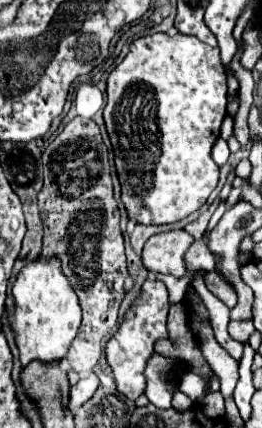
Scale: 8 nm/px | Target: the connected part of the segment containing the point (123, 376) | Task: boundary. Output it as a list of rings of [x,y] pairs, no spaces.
[[[147,279],[143,283],[143,293],[147,295],[147,299],[135,299],[135,317],[133,319],[125,319],[123,325],[119,327],[119,331],[109,339],[107,347],[105,347],[105,357],[107,363],[113,369],[115,381],[117,381],[117,389],[119,393],[123,393],[129,399],[137,399],[143,391],[145,391],[145,375],[143,369],[147,365],[149,355],[153,353],[153,343],[159,337],[167,337],[167,311],[169,311],[169,297],[167,297],[167,289],[161,281],[157,279]]]

